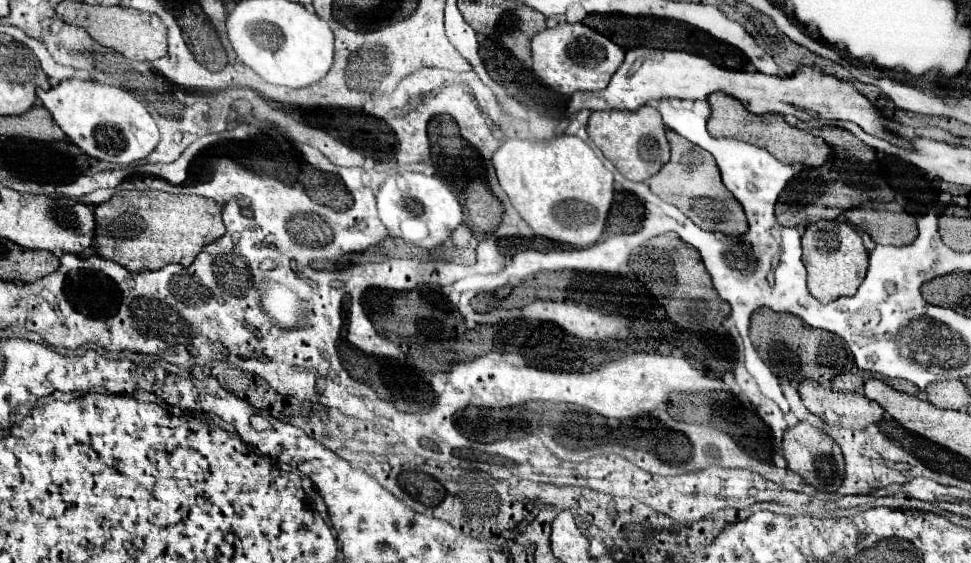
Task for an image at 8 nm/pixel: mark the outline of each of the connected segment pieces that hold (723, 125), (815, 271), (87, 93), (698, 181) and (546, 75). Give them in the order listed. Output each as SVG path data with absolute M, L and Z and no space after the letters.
M711 93L707 101L711 107L711 117L707 121L707 131L711 137L733 137L751 145L759 145L787 165L803 163L807 167L819 167L827 161L831 153L829 145L821 137L815 137L809 131L789 125L779 115L753 115L735 97L727 97L725 93Z
M815 221L807 227L803 239L803 263L807 267L807 287L821 303L831 303L843 295L855 295L857 287L865 279L869 265L869 253L863 245L861 235L841 221Z
M67 79L61 81L55 89L37 89L37 97L49 109L65 135L87 155L101 161L129 165L149 157L159 145L159 129L155 119L141 101L137 101L121 87L111 87L97 81Z
M667 131L667 139L671 145L669 163L649 179L649 187L663 201L677 205L697 227L705 231L721 231L723 235L741 237L749 231L749 223L743 207L731 195L731 191L723 185L715 159L697 145L691 145L685 137L679 137L675 131Z
M561 23L553 29L537 33L531 41L531 51L535 75L563 95L605 89L625 57L621 47L583 23Z

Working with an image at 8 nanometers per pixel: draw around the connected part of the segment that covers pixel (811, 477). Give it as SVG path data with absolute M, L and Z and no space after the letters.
M799 421L795 427L789 427L783 435L783 457L787 461L787 467L795 473L799 473L809 485L817 487L819 491L835 493L837 487L843 481L845 465L843 465L843 455L839 445L821 429L813 427L807 421Z

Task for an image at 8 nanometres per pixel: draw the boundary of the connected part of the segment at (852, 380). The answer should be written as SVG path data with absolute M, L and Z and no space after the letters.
M849 371L849 373L841 373L837 377L833 377L831 381L831 389L835 391L859 391L863 387L863 383L871 377L877 377L873 373L867 373L867 371Z

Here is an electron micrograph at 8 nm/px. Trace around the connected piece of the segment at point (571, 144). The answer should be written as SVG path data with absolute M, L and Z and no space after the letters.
M575 135L547 141L509 139L495 151L493 165L501 189L535 235L573 247L593 245L601 237L613 203L613 173L583 139Z

